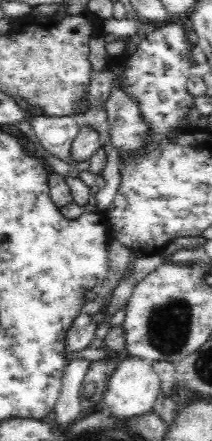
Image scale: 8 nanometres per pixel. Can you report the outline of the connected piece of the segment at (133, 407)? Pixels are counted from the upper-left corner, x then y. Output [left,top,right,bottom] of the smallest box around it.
[100,357,160,420]

